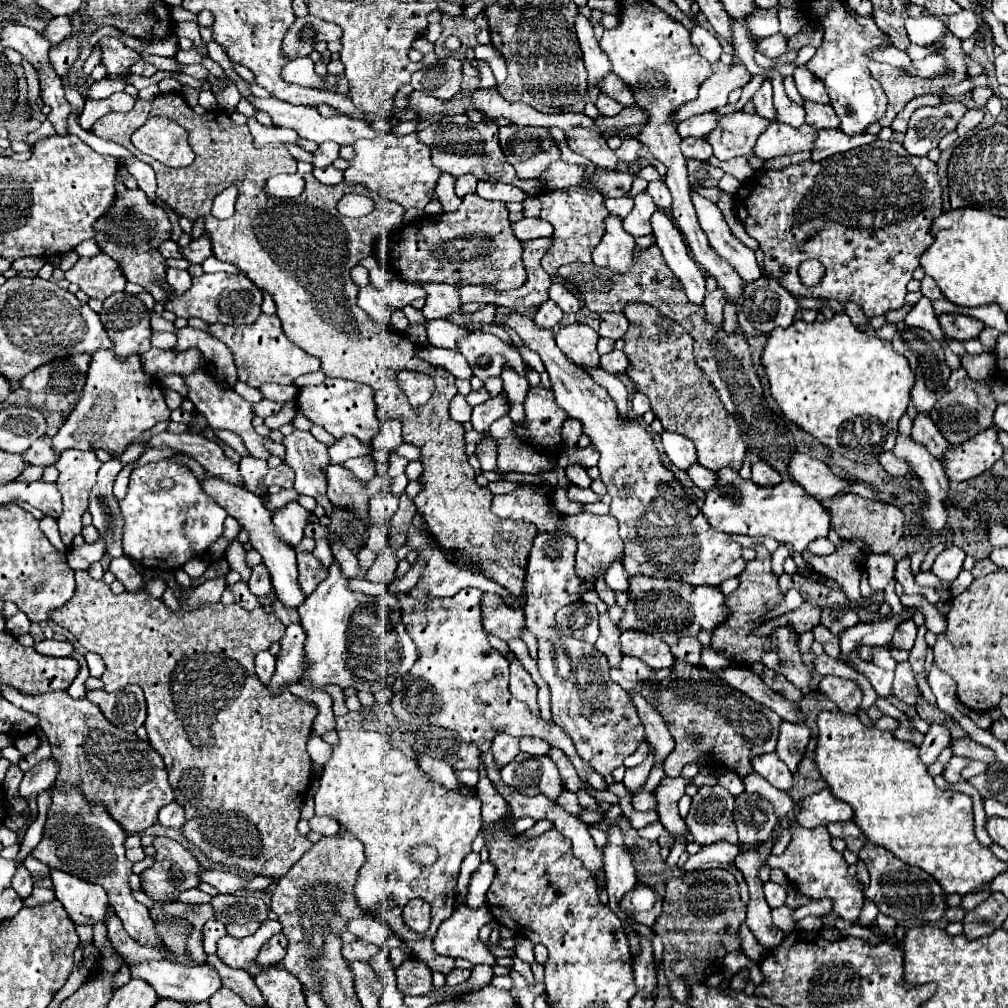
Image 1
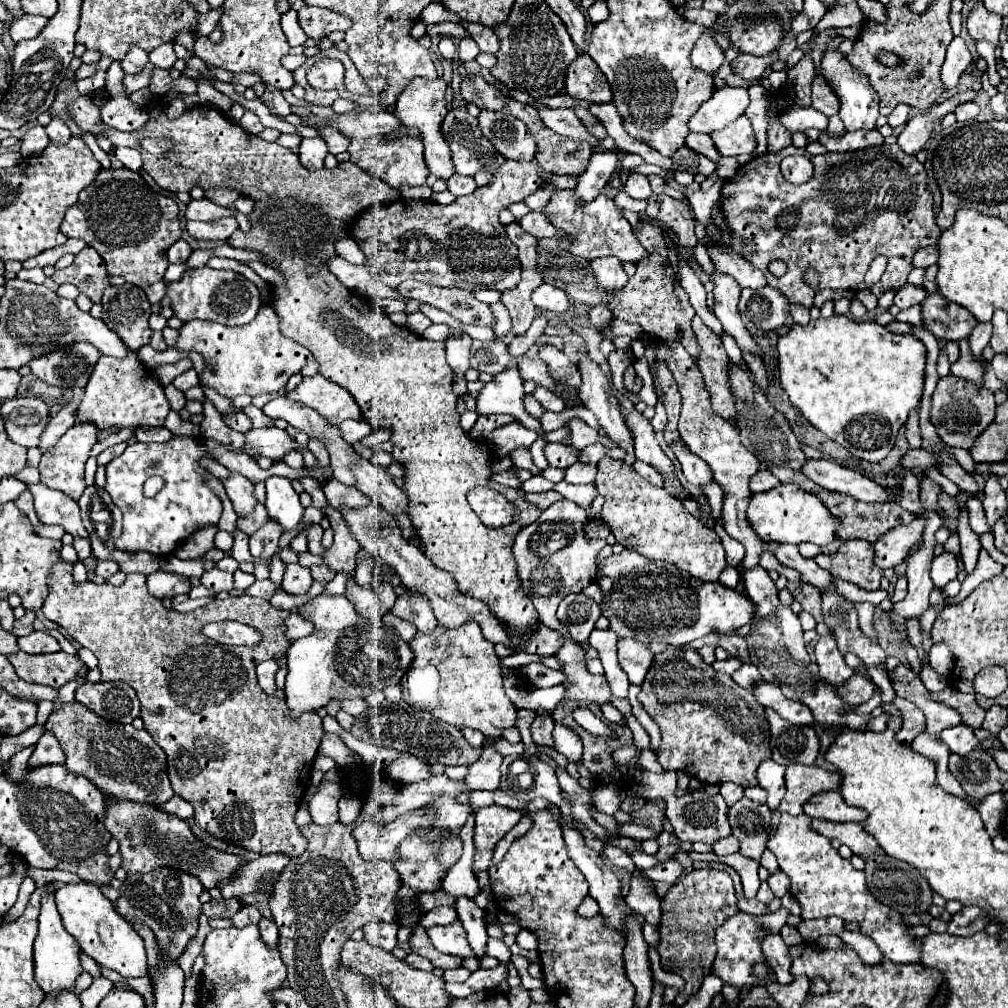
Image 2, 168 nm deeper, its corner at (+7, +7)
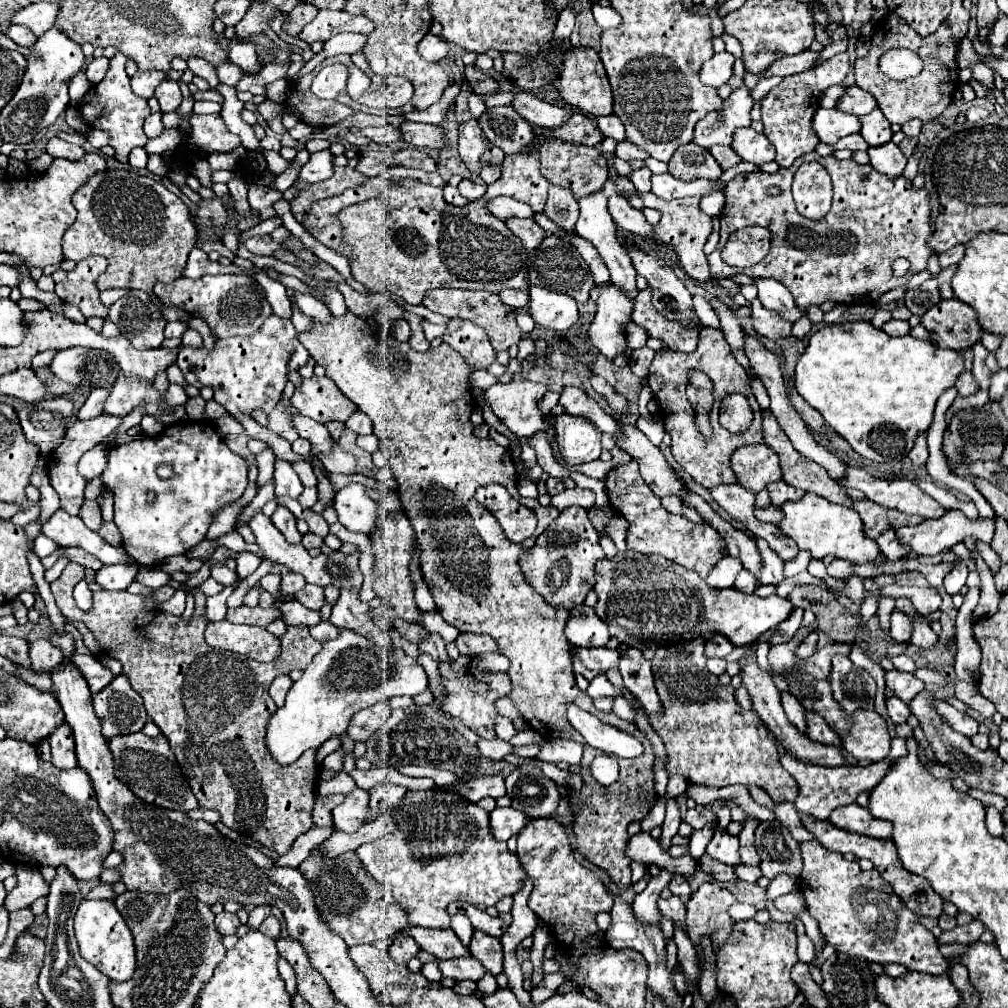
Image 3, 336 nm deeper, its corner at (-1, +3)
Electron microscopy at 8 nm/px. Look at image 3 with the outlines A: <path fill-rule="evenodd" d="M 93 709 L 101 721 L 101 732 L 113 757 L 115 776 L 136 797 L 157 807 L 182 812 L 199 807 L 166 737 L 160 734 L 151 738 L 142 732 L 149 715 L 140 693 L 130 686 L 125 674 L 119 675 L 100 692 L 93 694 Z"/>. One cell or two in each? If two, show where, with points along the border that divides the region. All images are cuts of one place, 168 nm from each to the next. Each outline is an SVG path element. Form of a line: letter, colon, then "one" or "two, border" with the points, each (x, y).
A: two, border (141, 730), (126, 734), (116, 734), (107, 740)

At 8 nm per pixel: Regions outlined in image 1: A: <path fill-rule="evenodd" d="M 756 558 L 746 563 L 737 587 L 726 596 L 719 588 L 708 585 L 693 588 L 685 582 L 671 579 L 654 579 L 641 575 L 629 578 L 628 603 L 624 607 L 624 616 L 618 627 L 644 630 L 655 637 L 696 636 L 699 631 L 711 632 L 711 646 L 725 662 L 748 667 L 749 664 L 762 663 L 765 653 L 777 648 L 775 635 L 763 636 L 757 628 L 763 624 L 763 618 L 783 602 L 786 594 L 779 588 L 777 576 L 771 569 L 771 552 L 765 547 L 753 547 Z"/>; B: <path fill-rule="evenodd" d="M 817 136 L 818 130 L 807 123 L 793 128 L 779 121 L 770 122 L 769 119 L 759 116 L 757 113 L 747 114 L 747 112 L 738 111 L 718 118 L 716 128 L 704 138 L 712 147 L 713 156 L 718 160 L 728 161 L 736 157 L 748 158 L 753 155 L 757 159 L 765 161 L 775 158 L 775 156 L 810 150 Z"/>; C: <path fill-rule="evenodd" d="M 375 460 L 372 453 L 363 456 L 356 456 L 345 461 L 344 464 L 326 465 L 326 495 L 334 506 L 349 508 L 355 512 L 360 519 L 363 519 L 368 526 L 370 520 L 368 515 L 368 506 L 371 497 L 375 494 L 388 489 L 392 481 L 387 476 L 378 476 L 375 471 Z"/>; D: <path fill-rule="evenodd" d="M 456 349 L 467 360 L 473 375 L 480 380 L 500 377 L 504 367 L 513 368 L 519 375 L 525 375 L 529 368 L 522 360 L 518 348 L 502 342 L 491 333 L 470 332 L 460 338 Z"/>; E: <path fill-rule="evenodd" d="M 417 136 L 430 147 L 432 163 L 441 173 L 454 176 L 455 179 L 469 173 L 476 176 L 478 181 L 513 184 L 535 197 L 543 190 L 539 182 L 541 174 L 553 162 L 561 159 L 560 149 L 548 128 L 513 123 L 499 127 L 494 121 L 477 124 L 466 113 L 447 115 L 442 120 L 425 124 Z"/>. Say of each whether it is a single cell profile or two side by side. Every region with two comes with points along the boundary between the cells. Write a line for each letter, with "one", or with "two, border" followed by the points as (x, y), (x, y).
A: two, border (726, 597), (723, 605), (727, 613), (710, 631)
B: two, border (770, 122), (753, 144), (750, 150), (751, 154)
C: two, border (342, 465), (363, 484), (372, 480), (376, 475)
D: one
E: two, border (500, 127), (498, 142), (515, 175), (521, 179), (538, 179)

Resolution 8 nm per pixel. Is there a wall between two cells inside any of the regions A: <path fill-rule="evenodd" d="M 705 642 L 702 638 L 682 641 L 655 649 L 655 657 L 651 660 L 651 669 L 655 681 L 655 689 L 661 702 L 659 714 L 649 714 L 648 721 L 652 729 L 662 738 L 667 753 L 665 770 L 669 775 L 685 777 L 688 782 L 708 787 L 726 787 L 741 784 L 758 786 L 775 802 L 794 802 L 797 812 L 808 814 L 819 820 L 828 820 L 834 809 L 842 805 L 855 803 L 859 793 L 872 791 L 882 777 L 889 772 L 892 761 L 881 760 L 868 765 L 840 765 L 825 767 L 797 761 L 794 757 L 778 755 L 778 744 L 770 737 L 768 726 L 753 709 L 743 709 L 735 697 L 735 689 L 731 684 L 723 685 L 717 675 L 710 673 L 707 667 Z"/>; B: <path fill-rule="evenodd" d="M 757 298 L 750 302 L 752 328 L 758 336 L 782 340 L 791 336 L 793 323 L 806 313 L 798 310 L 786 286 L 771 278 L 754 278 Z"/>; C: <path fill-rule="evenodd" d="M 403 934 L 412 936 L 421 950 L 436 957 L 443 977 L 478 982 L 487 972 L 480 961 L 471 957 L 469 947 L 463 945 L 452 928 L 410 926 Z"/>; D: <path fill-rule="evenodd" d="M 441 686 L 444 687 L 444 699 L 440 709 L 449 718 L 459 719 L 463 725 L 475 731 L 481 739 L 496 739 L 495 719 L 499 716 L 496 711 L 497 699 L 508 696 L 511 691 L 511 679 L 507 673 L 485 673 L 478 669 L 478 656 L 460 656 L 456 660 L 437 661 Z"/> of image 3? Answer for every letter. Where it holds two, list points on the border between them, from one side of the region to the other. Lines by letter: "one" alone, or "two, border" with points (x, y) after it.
A: two, border (781, 757), (779, 759), (781, 766), (797, 784), (797, 796), (793, 801)
B: two, border (756, 298), (767, 308), (774, 309), (792, 324)
C: two, border (470, 956), (454, 958), (438, 960)
D: one

